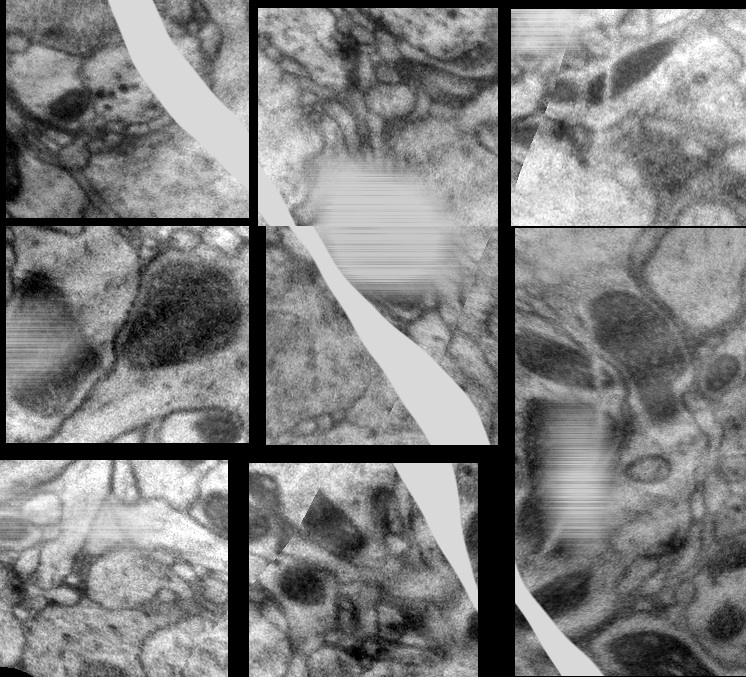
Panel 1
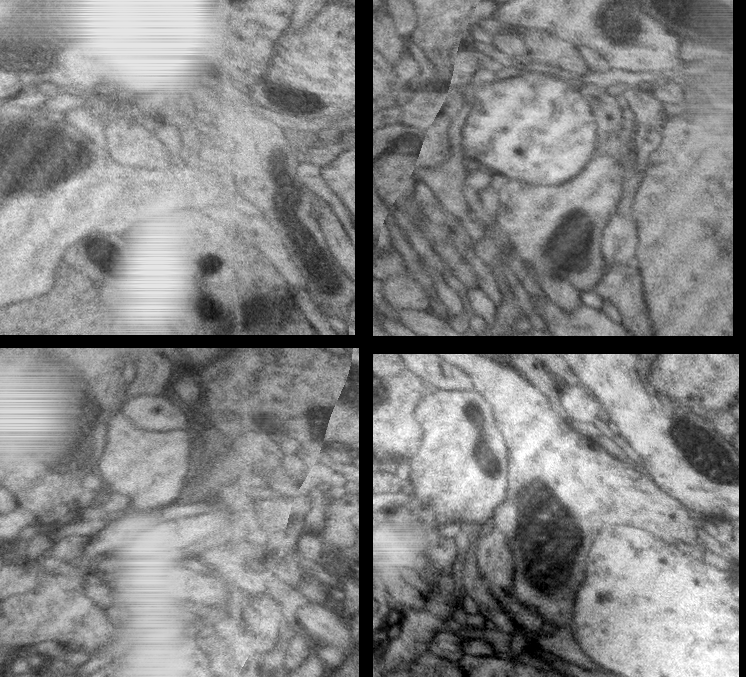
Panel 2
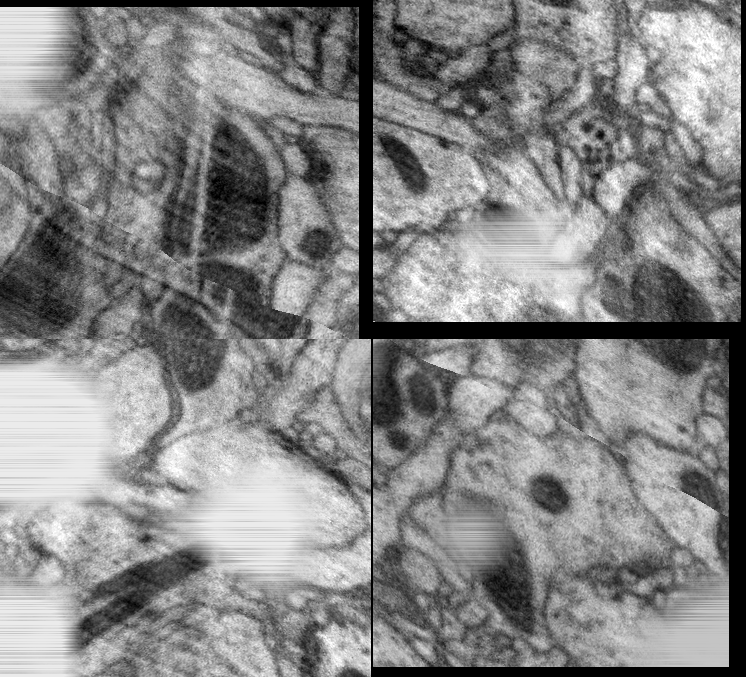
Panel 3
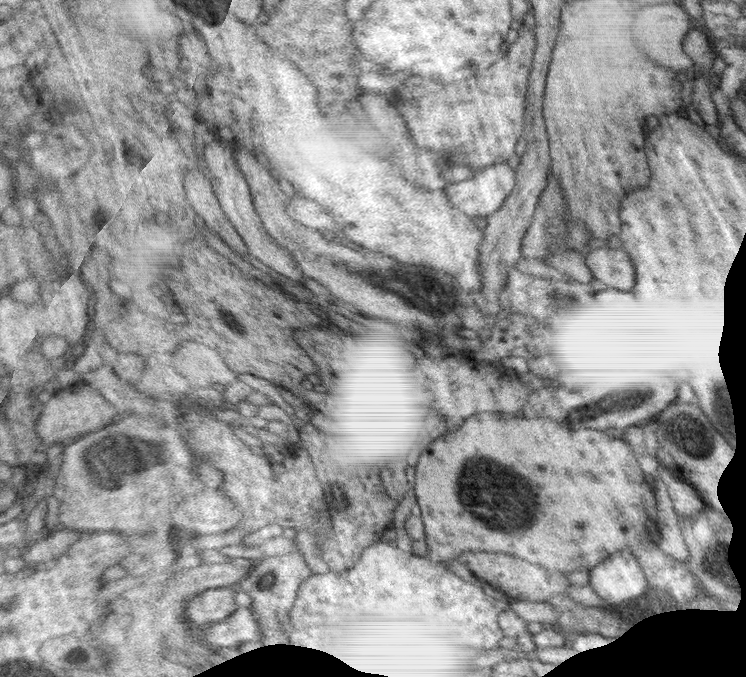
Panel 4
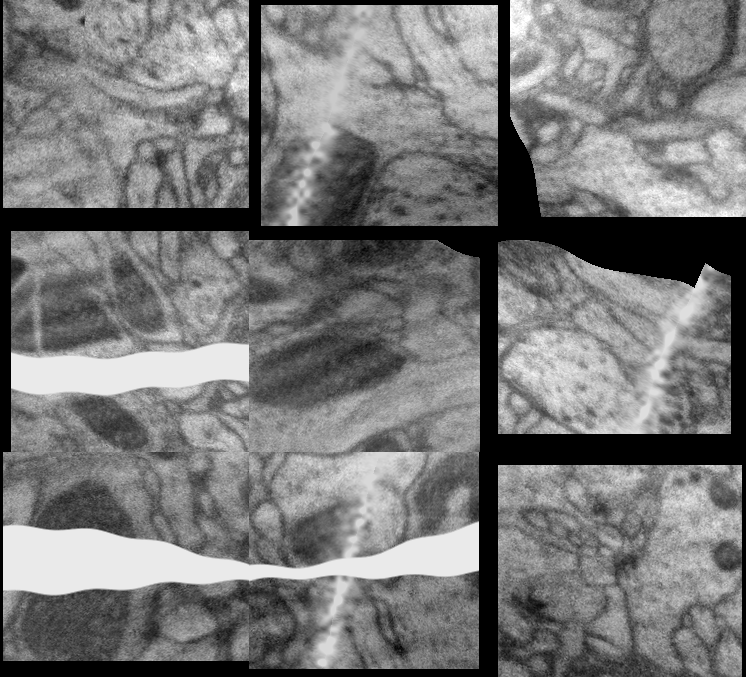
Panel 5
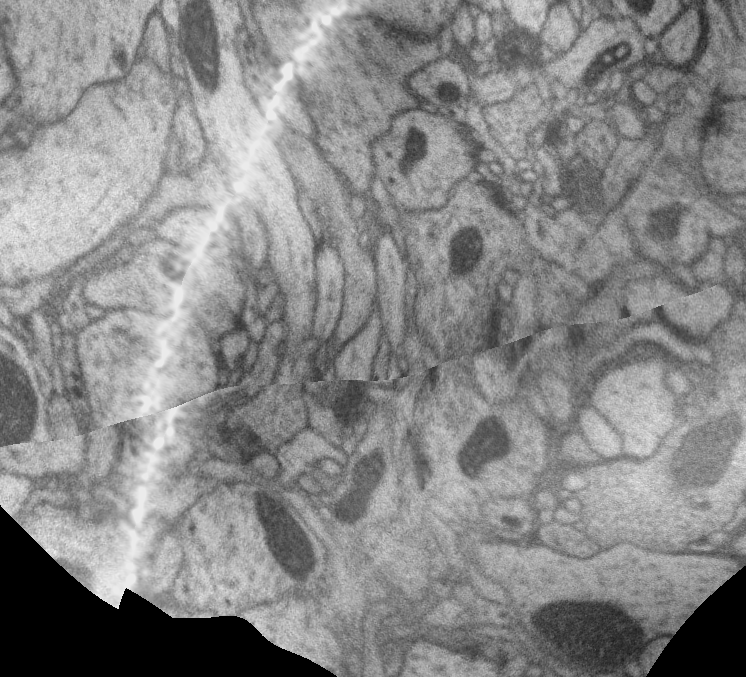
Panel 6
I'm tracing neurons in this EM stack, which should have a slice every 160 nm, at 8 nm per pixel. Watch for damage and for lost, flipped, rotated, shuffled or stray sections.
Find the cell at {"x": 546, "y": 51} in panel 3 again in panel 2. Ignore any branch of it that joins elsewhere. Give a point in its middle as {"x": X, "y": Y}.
{"x": 550, "y": 50}

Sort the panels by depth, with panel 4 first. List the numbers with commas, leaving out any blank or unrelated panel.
4, 6, 2, 5, 3, 1

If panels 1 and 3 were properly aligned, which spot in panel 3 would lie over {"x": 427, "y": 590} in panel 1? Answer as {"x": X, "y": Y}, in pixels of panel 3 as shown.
{"x": 252, "y": 82}

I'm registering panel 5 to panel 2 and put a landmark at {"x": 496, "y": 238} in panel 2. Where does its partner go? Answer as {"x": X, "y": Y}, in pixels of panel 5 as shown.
{"x": 269, "y": 514}

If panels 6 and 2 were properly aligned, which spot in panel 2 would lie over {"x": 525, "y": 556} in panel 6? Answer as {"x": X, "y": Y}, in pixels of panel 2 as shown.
{"x": 121, "y": 217}

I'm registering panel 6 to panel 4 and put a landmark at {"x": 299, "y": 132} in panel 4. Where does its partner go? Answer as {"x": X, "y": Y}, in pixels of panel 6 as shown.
{"x": 292, "y": 358}

